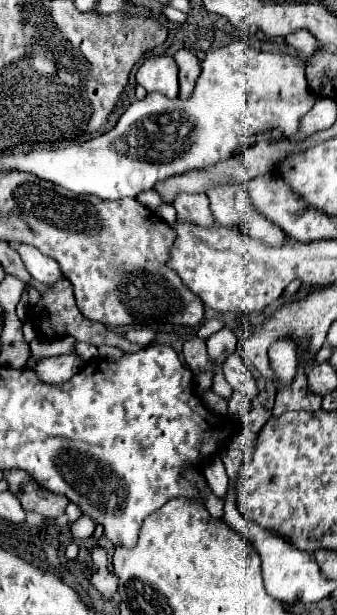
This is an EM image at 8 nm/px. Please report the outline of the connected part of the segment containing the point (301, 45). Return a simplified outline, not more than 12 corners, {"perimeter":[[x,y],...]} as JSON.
{"perimeter":[[295,31],[285,43],[301,59],[311,57],[321,45],[309,31]]}

